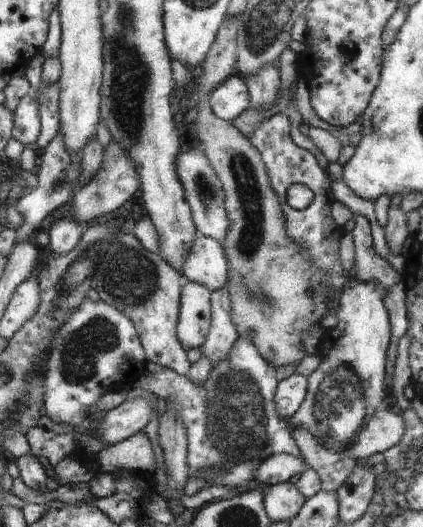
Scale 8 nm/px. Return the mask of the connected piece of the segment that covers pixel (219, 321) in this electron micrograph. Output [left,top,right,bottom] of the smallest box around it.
[200,286,237,367]

